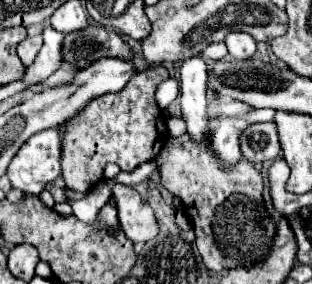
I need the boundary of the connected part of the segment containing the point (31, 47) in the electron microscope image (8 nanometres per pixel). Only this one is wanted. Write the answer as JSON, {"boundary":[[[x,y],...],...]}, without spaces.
{"boundary":[[[32,35],[32,37],[24,39],[24,41],[18,45],[18,55],[20,55],[20,59],[22,59],[22,63],[24,63],[26,67],[32,65],[32,61],[34,61],[34,57],[38,55],[40,47],[42,47],[42,35]]]}

